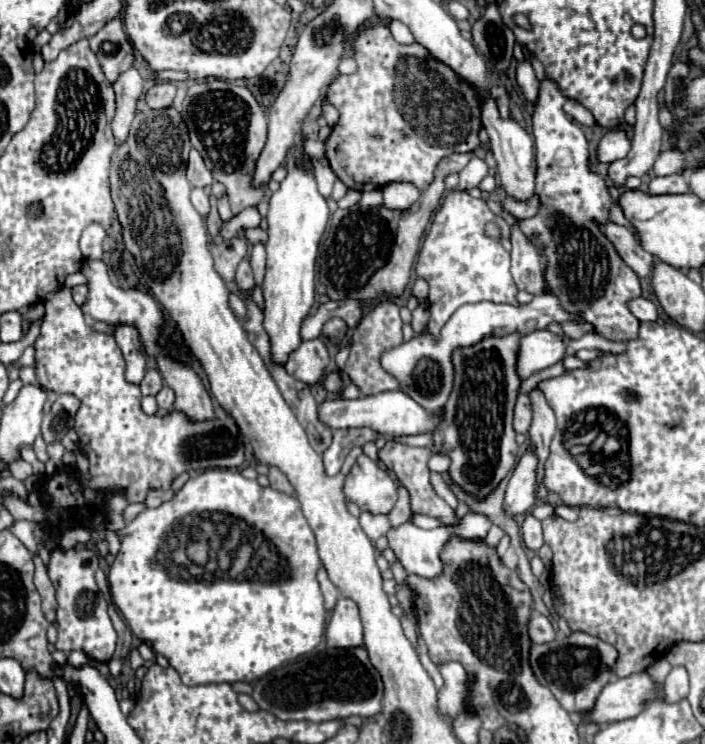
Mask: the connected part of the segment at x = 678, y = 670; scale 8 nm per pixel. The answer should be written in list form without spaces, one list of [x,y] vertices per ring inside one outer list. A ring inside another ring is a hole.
[[[675,666],[669,674],[669,690],[663,692],[663,700],[667,700],[669,704],[675,704],[679,700],[683,700],[689,692],[689,676],[687,670],[683,666]]]

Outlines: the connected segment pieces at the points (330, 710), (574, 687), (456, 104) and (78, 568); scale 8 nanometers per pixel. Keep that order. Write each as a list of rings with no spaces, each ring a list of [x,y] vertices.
[[[365,646],[359,648],[327,648],[323,654],[305,656],[299,662],[287,664],[277,668],[275,672],[269,672],[267,676],[259,678],[253,684],[253,700],[257,706],[265,712],[271,712],[279,720],[309,720],[309,722],[327,722],[335,718],[349,718],[349,716],[375,716],[381,712],[381,700],[383,700],[383,682],[375,666],[367,658]]]
[[[571,632],[569,636],[561,636],[541,646],[533,644],[529,656],[529,664],[537,680],[553,692],[553,696],[569,714],[591,712],[599,692],[613,678],[611,668],[615,666],[615,660],[617,660],[615,646],[585,632]]]
[[[377,24],[357,36],[355,60],[357,72],[339,76],[327,88],[327,100],[339,110],[339,120],[325,140],[325,154],[333,172],[347,188],[367,192],[379,190],[391,182],[411,182],[419,190],[425,190],[433,182],[433,172],[441,158],[479,148],[477,132],[481,118],[475,90],[459,80],[451,68],[435,60],[421,44],[401,46],[393,40],[387,26]]]
[[[57,548],[51,552],[49,578],[57,590],[57,602],[59,602],[57,608],[59,638],[55,642],[55,648],[63,650],[65,654],[69,654],[71,650],[81,650],[91,660],[109,662],[115,652],[117,632],[107,614],[107,602],[95,582],[97,568],[99,562],[97,562],[97,552],[93,548],[83,548],[83,550],[71,548],[65,554]]]

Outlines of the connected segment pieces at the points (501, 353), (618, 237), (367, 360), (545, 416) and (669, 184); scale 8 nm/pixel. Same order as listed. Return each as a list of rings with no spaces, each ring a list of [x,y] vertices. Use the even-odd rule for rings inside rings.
[[[507,334],[503,338],[491,336],[471,348],[459,348],[453,354],[455,386],[449,396],[449,402],[445,404],[443,422],[433,432],[433,440],[435,440],[433,452],[443,452],[451,458],[451,466],[449,466],[451,480],[461,488],[465,488],[467,492],[475,494],[477,498],[485,498],[517,464],[519,446],[515,442],[515,430],[513,430],[513,406],[521,384],[521,378],[515,372],[519,340],[521,340],[519,334]]]
[[[605,224],[601,226],[603,234],[615,244],[615,250],[619,252],[619,256],[625,260],[627,266],[633,268],[633,272],[639,276],[639,278],[651,278],[651,272],[653,272],[653,266],[655,266],[655,260],[649,252],[645,252],[635,236],[625,228],[625,226],[619,226],[619,224]]]
[[[381,300],[375,304],[371,312],[367,312],[359,324],[353,330],[351,338],[351,352],[345,362],[345,374],[351,378],[351,382],[361,390],[361,394],[373,394],[373,392],[385,392],[385,390],[399,390],[399,382],[381,368],[381,354],[399,346],[403,342],[403,332],[401,332],[401,316],[399,316],[399,306],[393,300]]]
[[[539,388],[531,390],[529,400],[531,400],[531,410],[533,410],[533,422],[529,428],[529,438],[531,438],[533,446],[537,448],[539,482],[543,482],[543,464],[549,456],[549,444],[551,444],[553,434],[555,434],[555,412],[547,404],[547,400],[545,400],[543,392],[539,392]]]
[[[683,174],[655,176],[649,182],[649,194],[683,194],[683,192],[689,192],[689,184]]]

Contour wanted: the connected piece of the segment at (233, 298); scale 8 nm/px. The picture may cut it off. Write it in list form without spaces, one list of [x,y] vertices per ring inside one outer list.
[[[231,292],[229,294],[229,304],[231,304],[231,310],[239,316],[239,318],[243,318],[245,316],[245,302],[243,302],[243,296],[241,294],[237,294],[237,292]]]

